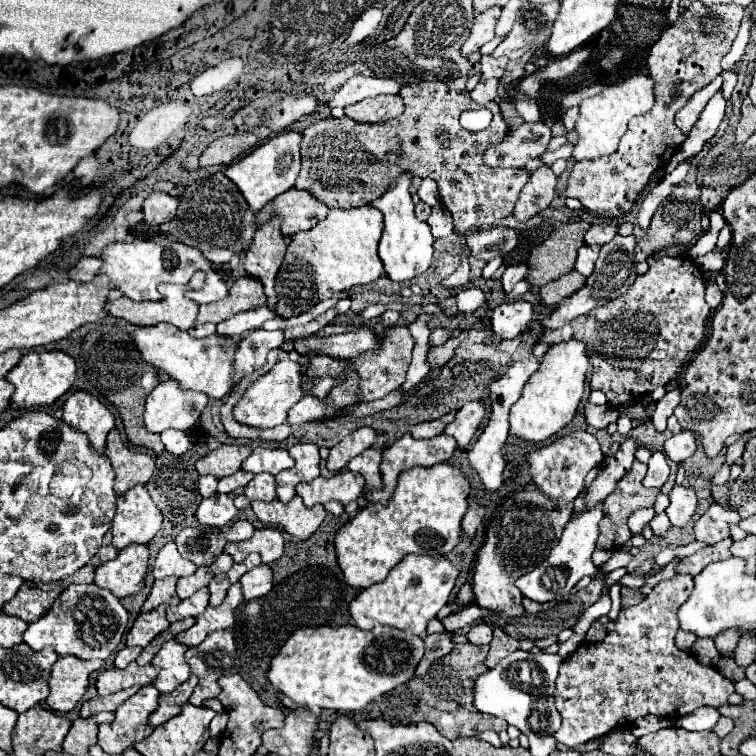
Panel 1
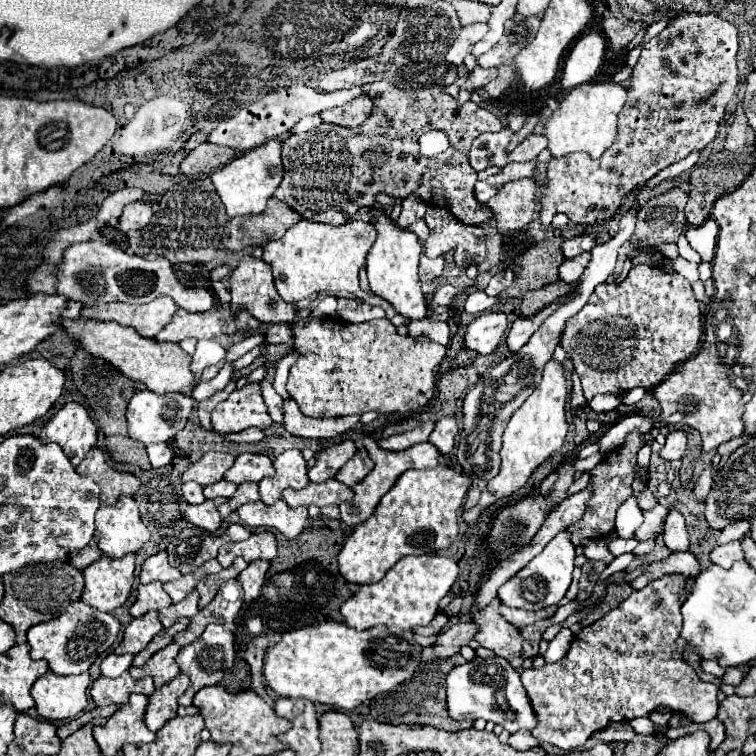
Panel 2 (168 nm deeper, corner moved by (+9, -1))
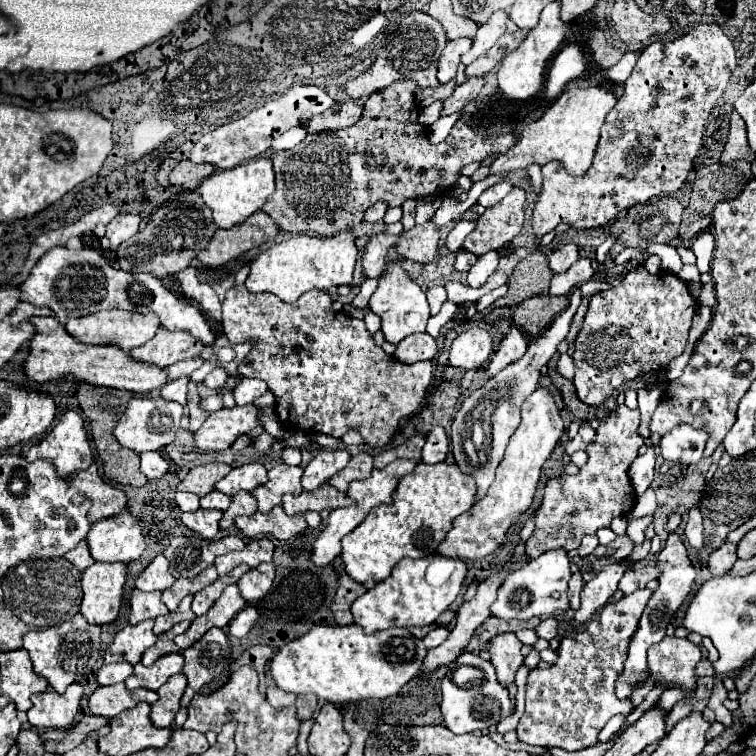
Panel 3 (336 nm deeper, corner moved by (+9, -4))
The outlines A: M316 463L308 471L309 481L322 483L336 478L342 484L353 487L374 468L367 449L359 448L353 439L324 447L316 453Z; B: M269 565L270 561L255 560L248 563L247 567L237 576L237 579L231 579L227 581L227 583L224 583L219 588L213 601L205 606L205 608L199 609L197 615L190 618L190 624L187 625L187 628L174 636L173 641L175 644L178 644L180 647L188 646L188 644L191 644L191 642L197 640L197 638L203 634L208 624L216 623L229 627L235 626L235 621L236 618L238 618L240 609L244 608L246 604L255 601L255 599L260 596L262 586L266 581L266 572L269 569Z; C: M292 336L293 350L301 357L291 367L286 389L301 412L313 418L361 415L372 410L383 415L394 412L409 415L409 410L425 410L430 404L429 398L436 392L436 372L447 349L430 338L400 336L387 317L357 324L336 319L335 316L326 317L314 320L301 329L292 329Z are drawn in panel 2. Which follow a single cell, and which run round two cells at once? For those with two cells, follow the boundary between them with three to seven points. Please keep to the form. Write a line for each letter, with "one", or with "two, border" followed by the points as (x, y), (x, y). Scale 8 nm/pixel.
A: two, border (359, 448), (336, 472), (336, 477)
B: two, border (237, 579), (243, 592), (243, 602), (245, 604)
C: one

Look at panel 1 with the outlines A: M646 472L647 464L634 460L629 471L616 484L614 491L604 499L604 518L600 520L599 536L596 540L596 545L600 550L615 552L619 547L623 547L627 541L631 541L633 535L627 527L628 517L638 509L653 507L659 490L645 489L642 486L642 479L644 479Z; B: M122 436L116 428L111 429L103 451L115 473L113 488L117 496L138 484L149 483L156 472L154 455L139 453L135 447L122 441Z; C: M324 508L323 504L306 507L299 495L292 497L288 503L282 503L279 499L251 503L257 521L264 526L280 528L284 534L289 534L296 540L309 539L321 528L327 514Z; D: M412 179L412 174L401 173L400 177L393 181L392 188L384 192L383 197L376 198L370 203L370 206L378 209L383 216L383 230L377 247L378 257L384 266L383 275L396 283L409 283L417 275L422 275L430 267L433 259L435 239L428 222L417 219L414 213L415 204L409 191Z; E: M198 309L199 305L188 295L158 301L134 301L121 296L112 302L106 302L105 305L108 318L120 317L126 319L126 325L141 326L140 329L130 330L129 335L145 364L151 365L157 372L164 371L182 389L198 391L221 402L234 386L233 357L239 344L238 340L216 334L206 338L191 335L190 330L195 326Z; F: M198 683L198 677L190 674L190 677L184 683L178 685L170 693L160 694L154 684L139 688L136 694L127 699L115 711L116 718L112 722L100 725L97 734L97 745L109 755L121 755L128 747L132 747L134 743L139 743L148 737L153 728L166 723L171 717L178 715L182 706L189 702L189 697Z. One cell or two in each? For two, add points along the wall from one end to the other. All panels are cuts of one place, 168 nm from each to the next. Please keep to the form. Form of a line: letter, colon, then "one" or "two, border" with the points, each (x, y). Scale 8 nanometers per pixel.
A: one
B: one
C: one
D: one
E: two, border (141, 327), (165, 322), (189, 331)
F: two, border (160, 694), (155, 709), (147, 719), (153, 727)

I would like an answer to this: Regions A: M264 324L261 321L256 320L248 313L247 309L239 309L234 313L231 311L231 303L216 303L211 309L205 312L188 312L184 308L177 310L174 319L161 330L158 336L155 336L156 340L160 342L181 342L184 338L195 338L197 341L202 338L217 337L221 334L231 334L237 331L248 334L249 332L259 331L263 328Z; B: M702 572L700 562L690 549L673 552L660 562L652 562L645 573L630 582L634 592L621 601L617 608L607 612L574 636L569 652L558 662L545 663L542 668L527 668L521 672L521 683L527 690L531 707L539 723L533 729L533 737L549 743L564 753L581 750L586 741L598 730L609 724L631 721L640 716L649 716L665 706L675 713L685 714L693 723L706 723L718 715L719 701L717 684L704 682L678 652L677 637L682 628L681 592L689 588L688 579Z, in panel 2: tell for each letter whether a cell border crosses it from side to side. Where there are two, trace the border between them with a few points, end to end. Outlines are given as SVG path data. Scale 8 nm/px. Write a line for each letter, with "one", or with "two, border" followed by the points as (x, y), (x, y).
A: one
B: two, border (688, 578), (683, 573), (666, 573), (634, 591)

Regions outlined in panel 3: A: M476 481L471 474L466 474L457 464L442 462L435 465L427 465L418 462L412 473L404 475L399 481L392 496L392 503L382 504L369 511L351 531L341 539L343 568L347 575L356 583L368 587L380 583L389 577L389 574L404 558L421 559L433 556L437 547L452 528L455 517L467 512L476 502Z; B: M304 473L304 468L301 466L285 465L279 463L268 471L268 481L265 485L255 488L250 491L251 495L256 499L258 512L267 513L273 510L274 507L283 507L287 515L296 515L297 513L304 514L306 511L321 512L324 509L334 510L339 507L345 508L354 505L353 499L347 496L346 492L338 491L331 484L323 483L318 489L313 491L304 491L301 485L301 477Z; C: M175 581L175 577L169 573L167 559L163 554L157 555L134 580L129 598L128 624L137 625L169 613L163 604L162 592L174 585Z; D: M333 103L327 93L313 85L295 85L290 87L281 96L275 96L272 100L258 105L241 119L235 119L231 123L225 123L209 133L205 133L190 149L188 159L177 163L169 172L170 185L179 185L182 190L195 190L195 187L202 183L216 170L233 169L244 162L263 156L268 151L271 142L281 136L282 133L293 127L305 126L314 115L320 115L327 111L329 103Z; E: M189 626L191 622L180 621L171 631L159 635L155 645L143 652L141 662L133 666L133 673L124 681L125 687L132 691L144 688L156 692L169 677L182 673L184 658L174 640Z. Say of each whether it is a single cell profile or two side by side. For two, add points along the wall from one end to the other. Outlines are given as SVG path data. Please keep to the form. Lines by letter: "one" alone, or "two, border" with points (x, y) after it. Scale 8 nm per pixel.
A: one
B: two, border (303, 491), (297, 496), (286, 493), (281, 498), (280, 506)
C: two, border (133, 587), (144, 591), (158, 590), (161, 592)
D: two, border (187, 159), (192, 163), (210, 164), (215, 170)
E: two, border (180, 651), (163, 654), (148, 666), (140, 663)

